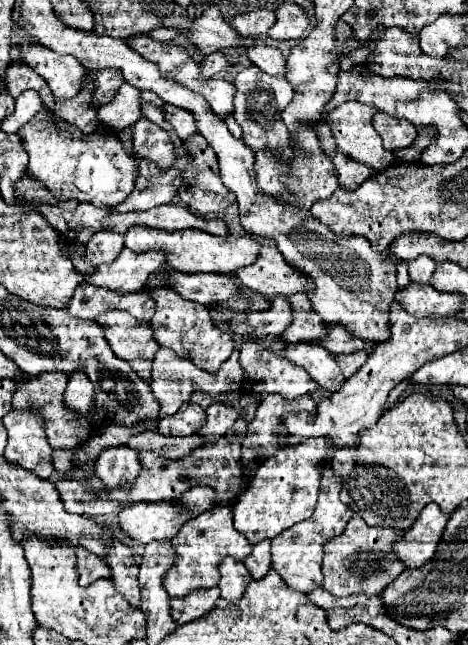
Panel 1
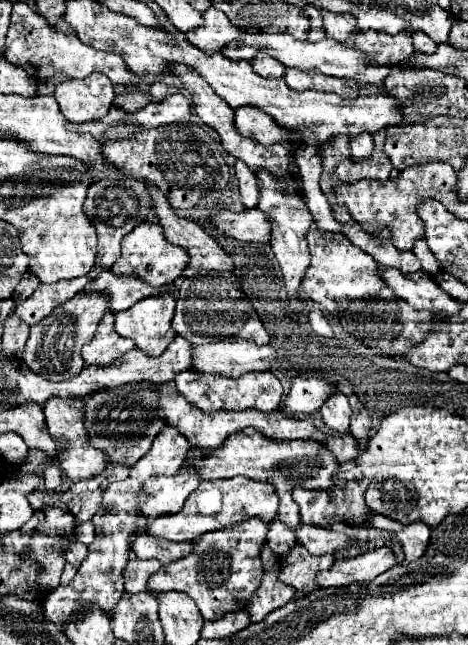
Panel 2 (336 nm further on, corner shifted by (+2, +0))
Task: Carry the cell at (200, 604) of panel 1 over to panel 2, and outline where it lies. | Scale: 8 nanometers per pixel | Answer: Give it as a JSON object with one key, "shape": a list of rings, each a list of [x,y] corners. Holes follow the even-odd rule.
{"shape":[[[130,559],[124,569],[124,583],[128,593],[146,591],[146,581],[158,571],[160,563],[156,559]]]}

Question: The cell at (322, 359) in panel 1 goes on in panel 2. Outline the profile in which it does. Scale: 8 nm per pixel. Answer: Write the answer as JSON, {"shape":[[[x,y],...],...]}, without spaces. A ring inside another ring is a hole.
{"shape":[[[336,393],[332,395],[324,407],[322,407],[322,423],[336,431],[336,433],[348,433],[350,431],[350,415],[352,415],[352,409],[348,405],[348,399],[342,395],[342,393]]]}

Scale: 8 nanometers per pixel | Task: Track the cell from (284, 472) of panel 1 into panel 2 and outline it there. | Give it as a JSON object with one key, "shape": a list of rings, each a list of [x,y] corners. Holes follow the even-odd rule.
{"shape":[[[252,517],[240,525],[230,529],[212,531],[194,539],[194,547],[190,555],[162,565],[156,575],[150,577],[150,591],[164,593],[164,591],[182,591],[194,599],[198,605],[200,615],[206,621],[222,619],[226,613],[246,609],[246,603],[254,595],[262,579],[262,563],[260,563],[260,549],[266,541],[268,523],[258,517]]]}

